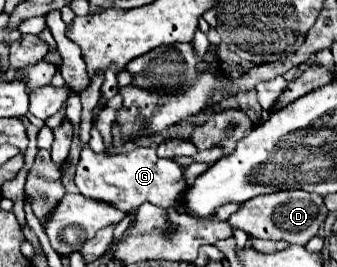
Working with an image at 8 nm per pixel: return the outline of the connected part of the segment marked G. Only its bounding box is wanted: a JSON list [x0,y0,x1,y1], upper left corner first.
[75,146,187,212]

